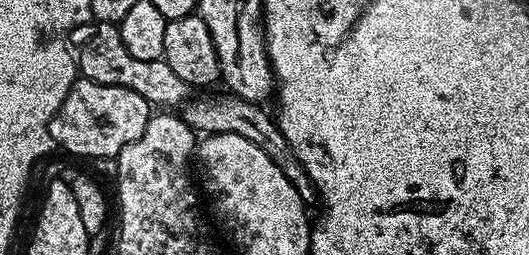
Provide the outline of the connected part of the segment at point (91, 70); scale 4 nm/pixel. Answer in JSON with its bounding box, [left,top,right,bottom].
[78,22,189,109]

